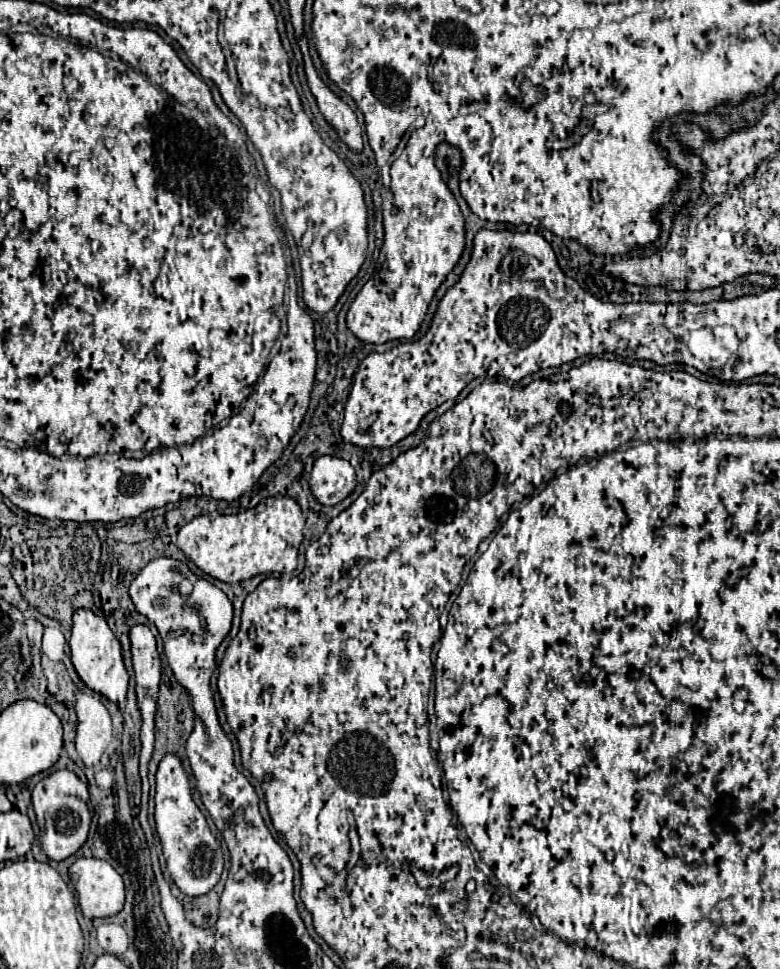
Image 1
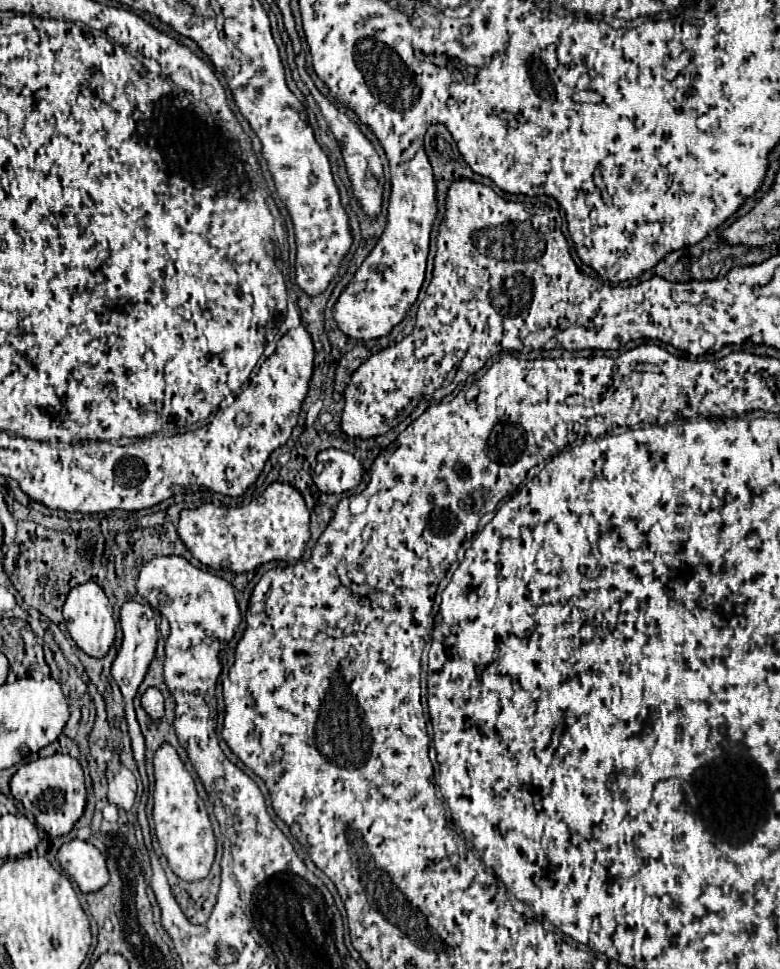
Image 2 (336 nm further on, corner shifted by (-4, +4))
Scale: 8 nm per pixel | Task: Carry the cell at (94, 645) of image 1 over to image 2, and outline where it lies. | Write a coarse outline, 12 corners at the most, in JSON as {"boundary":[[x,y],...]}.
{"boundary":[[73,587],[63,605],[67,631],[87,655],[113,647],[115,619],[103,589]]}

